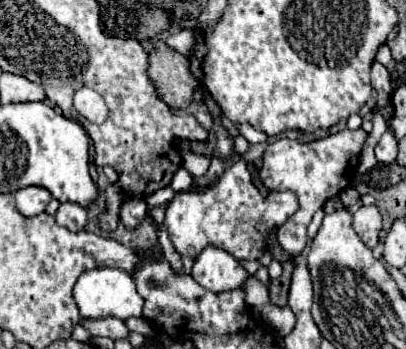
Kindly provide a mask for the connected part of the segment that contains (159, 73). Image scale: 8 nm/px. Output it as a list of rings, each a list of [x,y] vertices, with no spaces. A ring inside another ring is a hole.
[[[156,42],[152,52],[150,52],[150,70],[148,70],[152,82],[156,82],[158,86],[158,94],[160,98],[164,98],[164,102],[168,102],[168,106],[172,108],[188,108],[194,96],[194,88],[198,86],[198,80],[192,76],[190,72],[190,60],[174,50],[170,50],[164,42]]]

